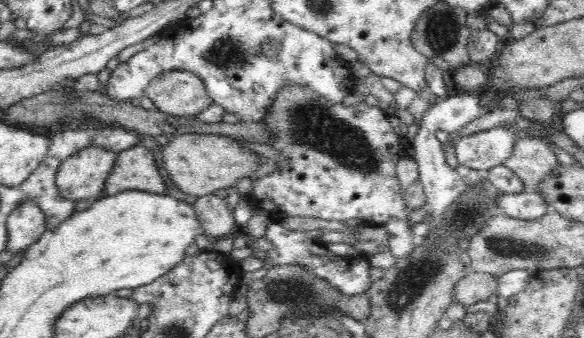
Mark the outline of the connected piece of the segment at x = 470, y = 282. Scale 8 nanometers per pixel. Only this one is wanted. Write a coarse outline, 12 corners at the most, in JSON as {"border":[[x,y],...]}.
{"border":[[476,271],[454,286],[453,302],[494,299],[499,277]]}

